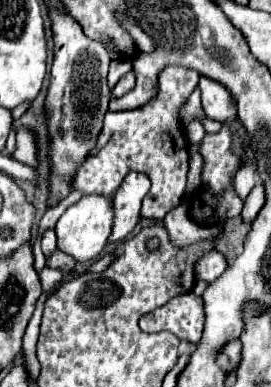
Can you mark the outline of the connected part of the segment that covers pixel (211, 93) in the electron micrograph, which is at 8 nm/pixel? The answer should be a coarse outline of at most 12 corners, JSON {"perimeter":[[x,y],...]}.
{"perimeter":[[200,76],[202,108],[218,122],[234,120],[230,92]]}

